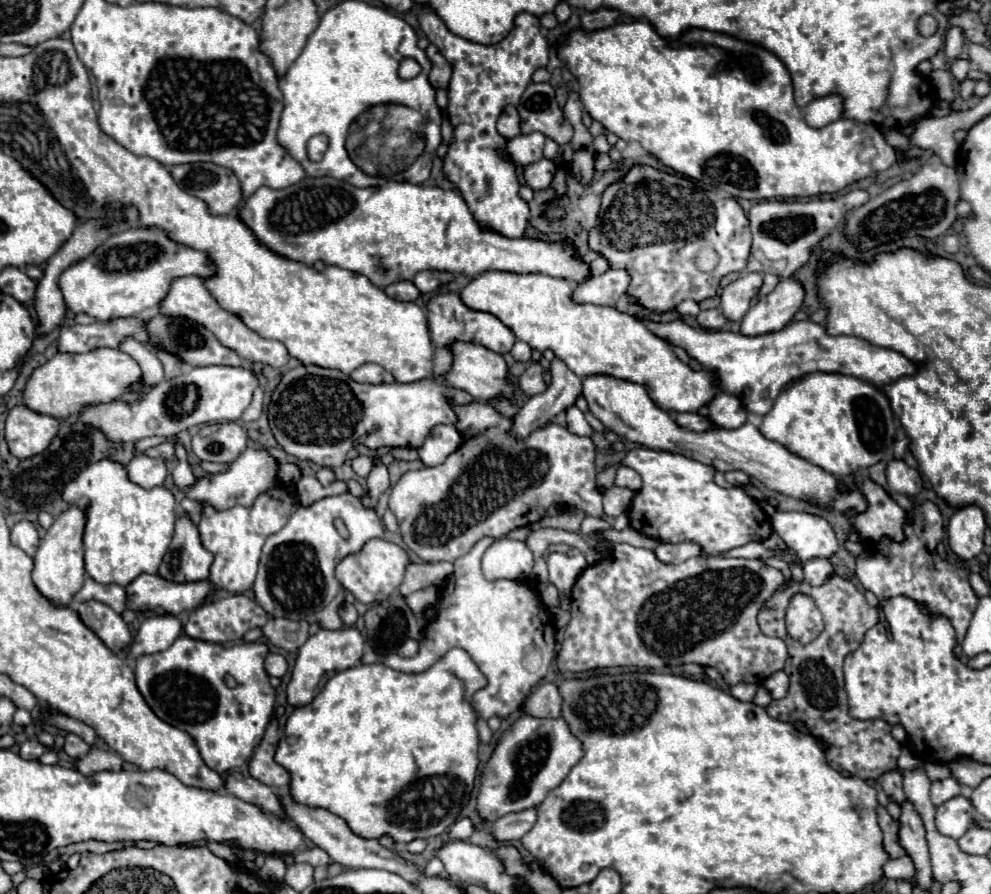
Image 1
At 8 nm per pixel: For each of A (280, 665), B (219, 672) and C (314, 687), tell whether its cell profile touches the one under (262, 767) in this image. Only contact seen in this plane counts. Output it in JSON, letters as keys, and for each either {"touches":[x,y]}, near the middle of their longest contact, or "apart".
{"A":"apart","B":{"touches":[259,740]},"C":"apart"}

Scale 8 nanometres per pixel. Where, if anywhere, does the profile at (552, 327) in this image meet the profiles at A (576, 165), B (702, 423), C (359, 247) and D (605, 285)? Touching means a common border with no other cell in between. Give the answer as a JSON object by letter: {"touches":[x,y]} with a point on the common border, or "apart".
{"A":"apart","B":{"touches":[685,412]},"C":{"touches":[526,273]},"D":{"touches":[587,303]}}

